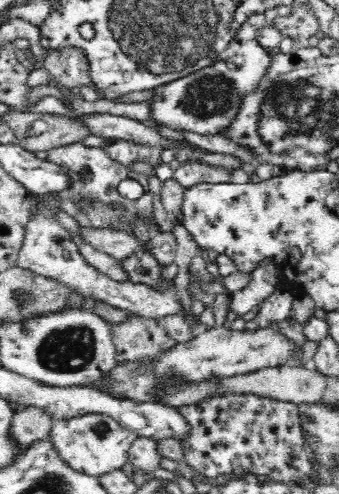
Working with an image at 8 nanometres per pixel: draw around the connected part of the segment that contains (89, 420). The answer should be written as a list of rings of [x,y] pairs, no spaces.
[[[98,411],[53,422],[51,435],[60,458],[66,464],[70,464],[78,472],[98,478],[104,477],[106,473],[122,470],[130,462],[130,451],[134,443],[142,439],[138,431],[126,430],[111,415]]]

